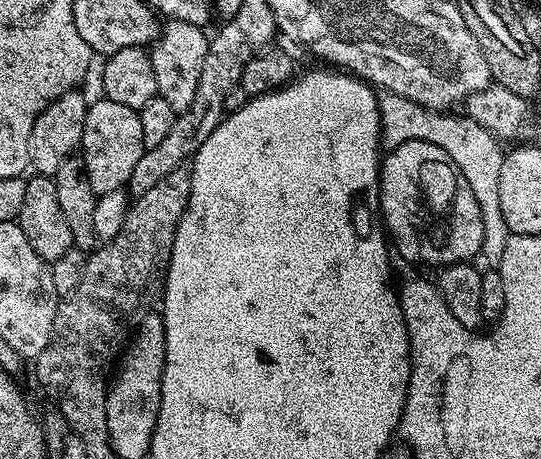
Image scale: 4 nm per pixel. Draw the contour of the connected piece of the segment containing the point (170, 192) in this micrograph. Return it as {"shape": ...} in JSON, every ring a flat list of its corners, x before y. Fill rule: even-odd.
{"shape":[[182,167,171,171,171,175,167,175,164,179,159,179,159,183,155,183,155,187,147,191,147,195,136,198,130,204,123,227,119,227,119,235,115,235,115,239,104,242,88,254,82,282,72,294,58,304,57,318,53,320,53,336,49,345,35,358,37,381,45,388,44,396,57,404,63,411,70,430,86,443,106,440,107,374,126,344,127,330,136,326,137,322,154,308,162,292,165,273,169,269,171,251,175,243,177,224,181,222,190,195,191,172,188,168]]}

